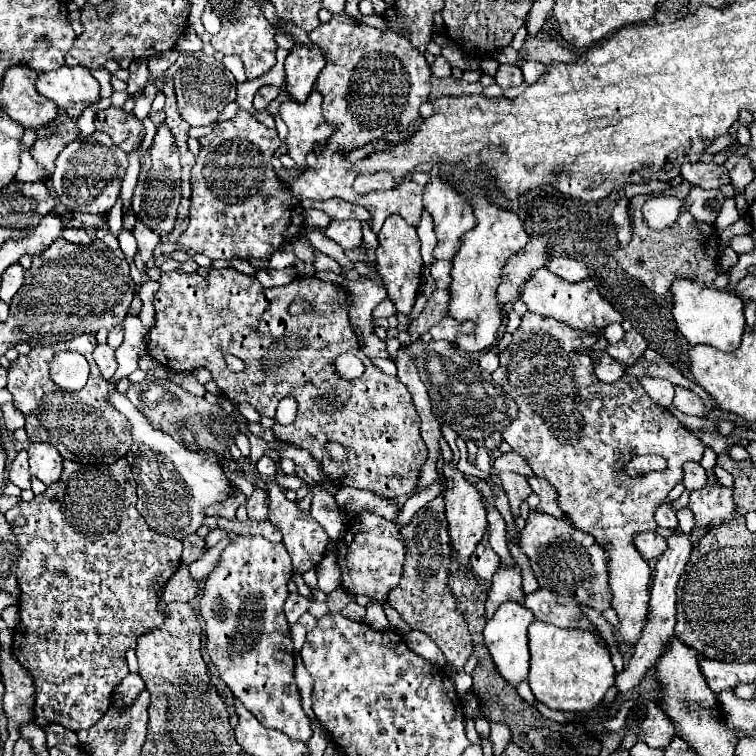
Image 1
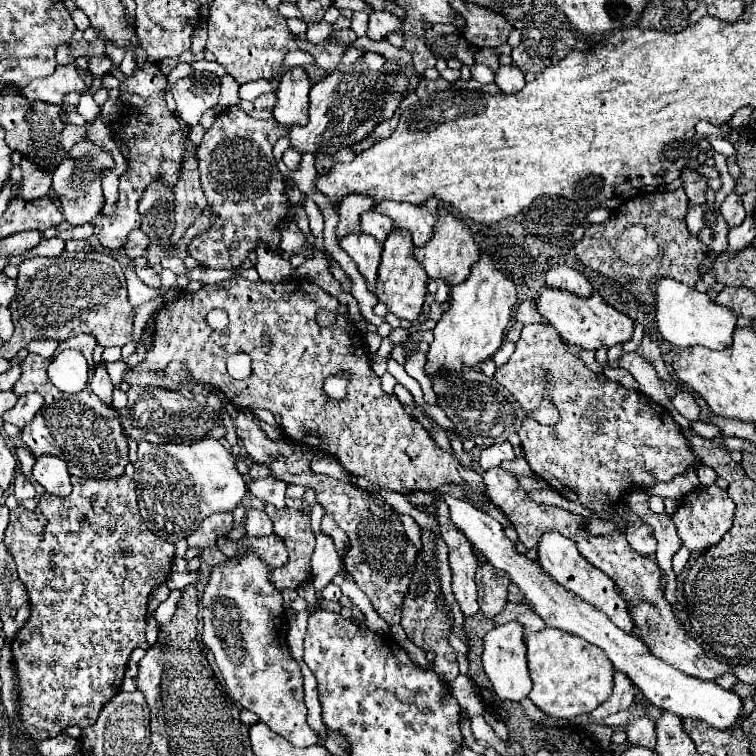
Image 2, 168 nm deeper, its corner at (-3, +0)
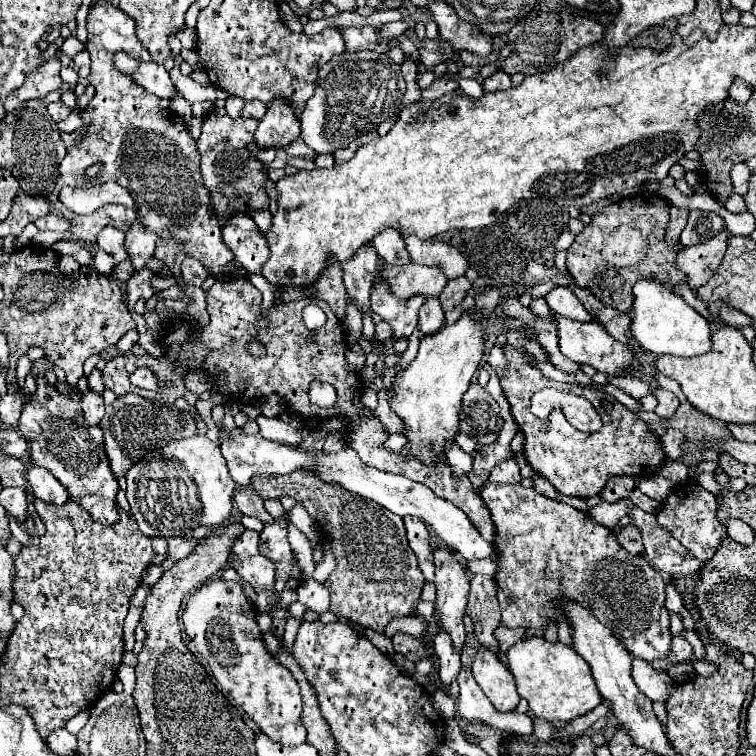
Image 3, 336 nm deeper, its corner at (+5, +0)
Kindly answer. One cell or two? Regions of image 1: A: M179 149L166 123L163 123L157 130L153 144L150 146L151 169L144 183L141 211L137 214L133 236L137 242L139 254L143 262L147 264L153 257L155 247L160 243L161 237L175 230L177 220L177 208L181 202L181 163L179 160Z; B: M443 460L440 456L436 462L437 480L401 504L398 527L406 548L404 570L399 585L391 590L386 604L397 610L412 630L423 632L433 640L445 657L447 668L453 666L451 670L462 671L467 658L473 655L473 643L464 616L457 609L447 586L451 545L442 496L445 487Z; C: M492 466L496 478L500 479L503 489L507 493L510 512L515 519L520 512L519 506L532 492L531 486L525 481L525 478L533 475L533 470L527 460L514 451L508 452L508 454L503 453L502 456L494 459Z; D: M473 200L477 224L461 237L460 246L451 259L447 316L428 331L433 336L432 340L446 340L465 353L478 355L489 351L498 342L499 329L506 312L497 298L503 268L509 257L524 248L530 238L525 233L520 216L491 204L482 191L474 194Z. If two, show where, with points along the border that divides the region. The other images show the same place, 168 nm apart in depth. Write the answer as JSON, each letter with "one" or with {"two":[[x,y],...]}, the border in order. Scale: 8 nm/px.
{"A":{"two":[[137,218],[149,228],[152,228],[160,237]]},"B":{"two":[[441,495],[436,495],[400,527]]},"C":{"two":[[496,474],[500,471],[508,470],[515,471],[524,478]]},"D":{"two":[[447,316],[460,322],[469,320],[474,326],[471,333],[460,332],[453,342]]}}

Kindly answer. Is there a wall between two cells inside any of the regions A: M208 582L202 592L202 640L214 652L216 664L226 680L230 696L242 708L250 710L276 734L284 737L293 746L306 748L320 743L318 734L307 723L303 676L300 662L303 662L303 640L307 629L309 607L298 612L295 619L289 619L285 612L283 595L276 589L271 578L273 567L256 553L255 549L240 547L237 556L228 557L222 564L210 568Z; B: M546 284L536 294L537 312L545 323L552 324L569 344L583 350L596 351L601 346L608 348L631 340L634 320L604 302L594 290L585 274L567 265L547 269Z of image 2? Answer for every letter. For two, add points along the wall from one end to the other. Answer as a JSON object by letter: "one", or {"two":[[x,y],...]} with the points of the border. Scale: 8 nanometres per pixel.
{"A":{"two":[[290,620],[285,637],[289,652],[299,662]]},"B":{"two":[[545,285],[569,290],[580,296],[588,296],[593,289]]}}

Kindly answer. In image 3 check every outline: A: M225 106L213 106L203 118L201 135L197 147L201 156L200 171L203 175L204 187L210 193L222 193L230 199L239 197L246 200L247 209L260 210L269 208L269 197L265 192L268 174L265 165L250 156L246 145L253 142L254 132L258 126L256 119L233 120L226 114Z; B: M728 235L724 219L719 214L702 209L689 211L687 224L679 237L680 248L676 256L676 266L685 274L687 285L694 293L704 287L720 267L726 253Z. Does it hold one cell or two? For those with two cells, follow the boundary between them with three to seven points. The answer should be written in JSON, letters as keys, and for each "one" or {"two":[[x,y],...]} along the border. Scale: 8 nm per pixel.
{"A":"one","B":{"two":[[725,230],[722,230],[709,240],[680,247]]}}

